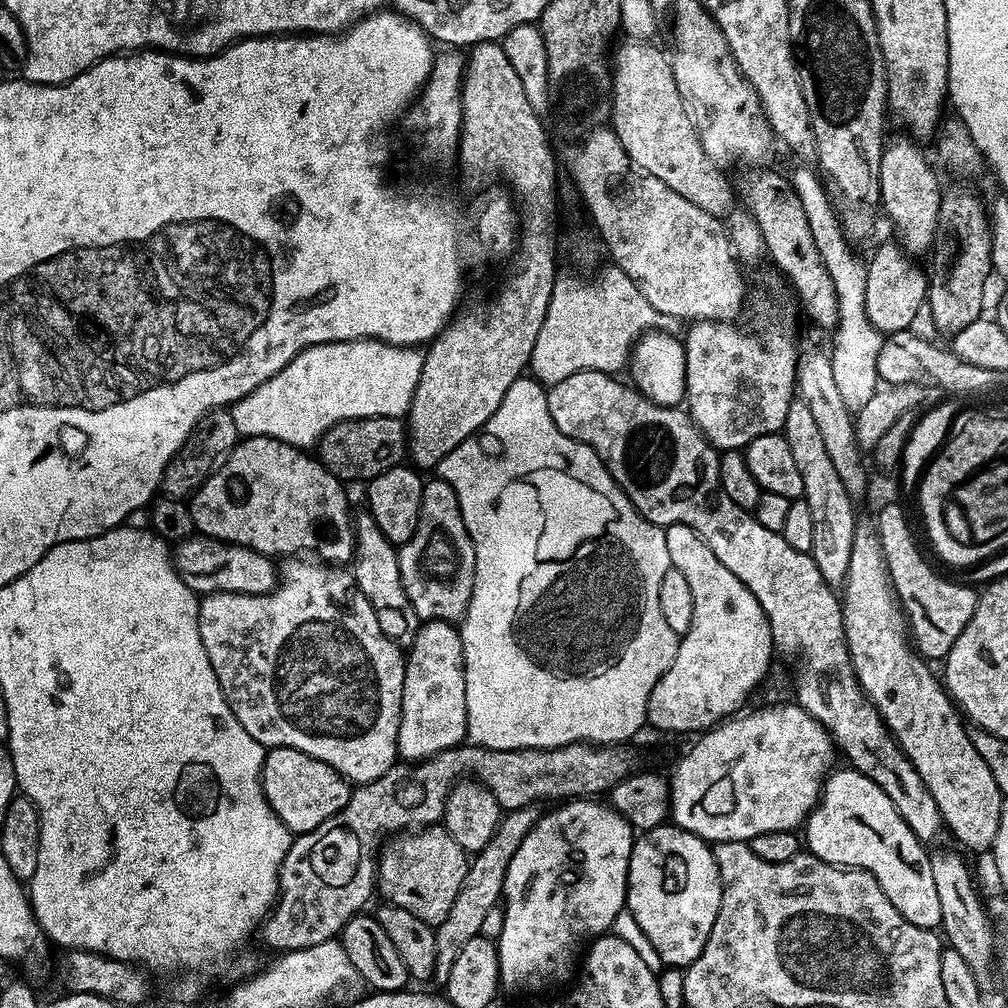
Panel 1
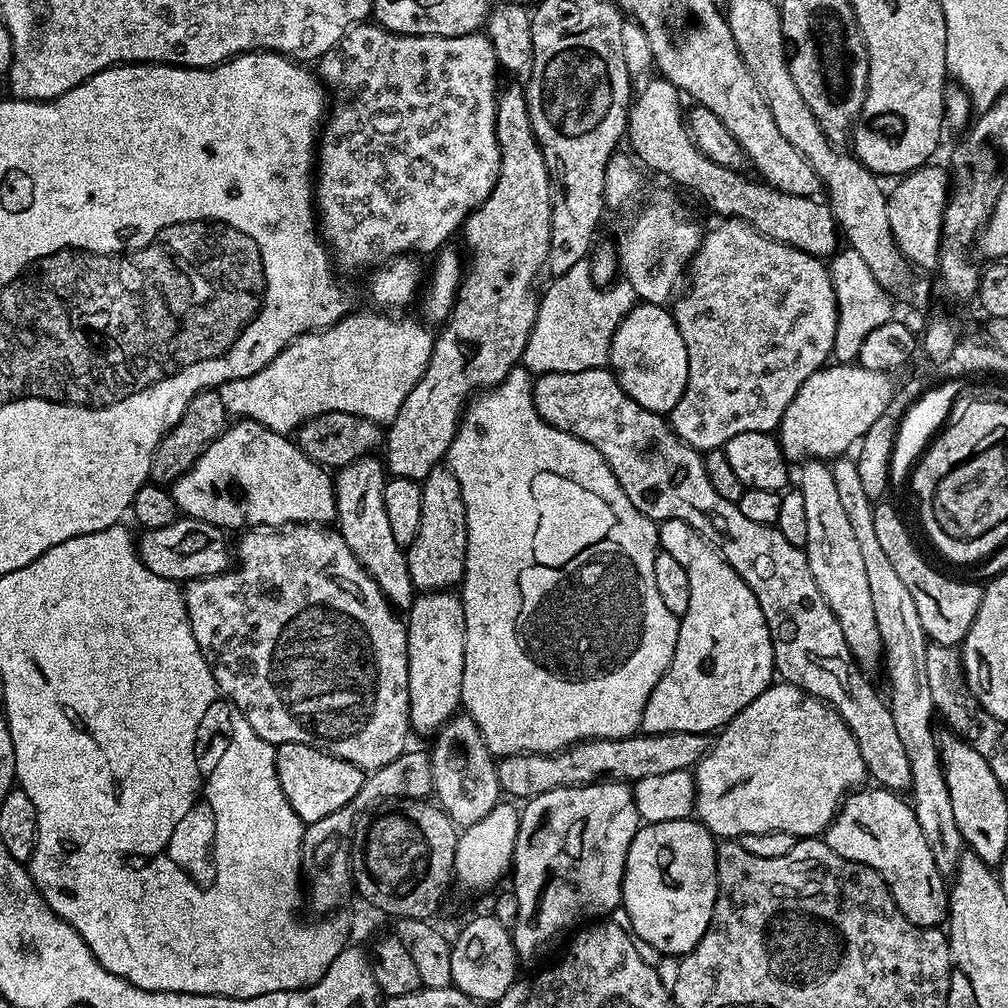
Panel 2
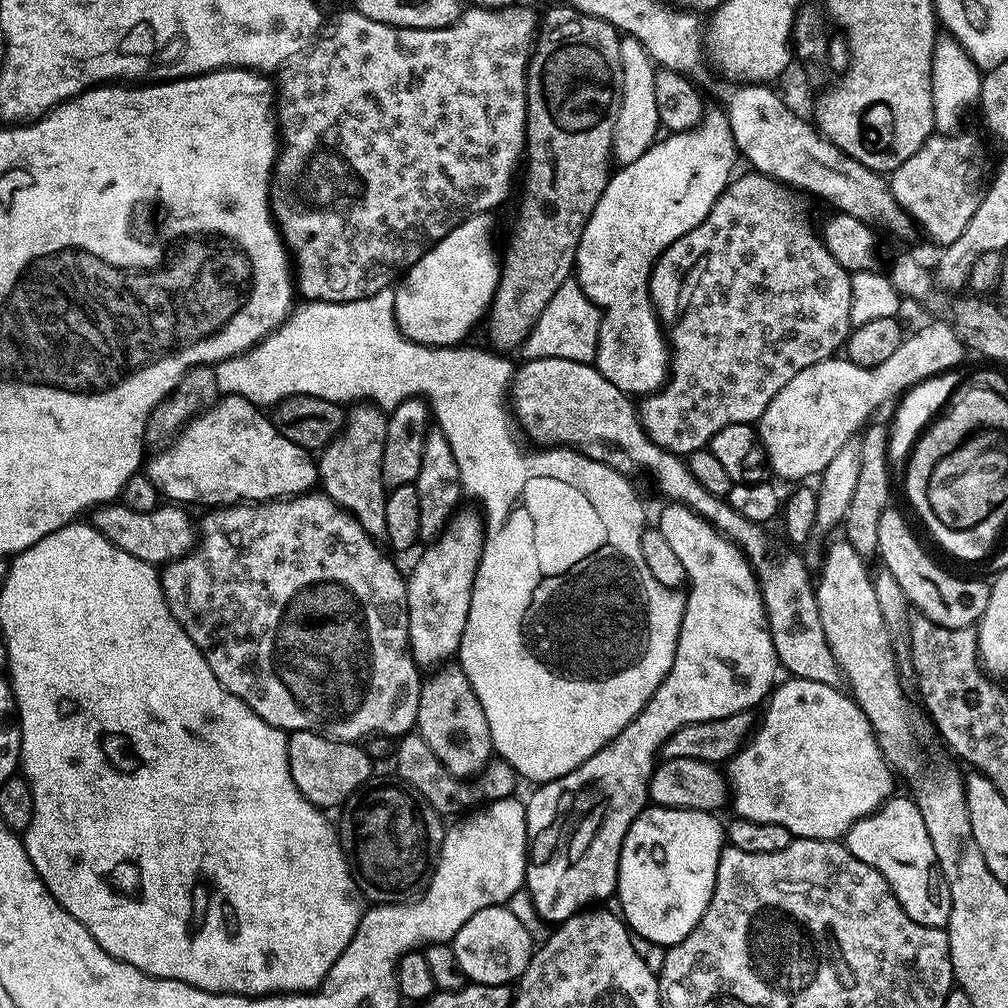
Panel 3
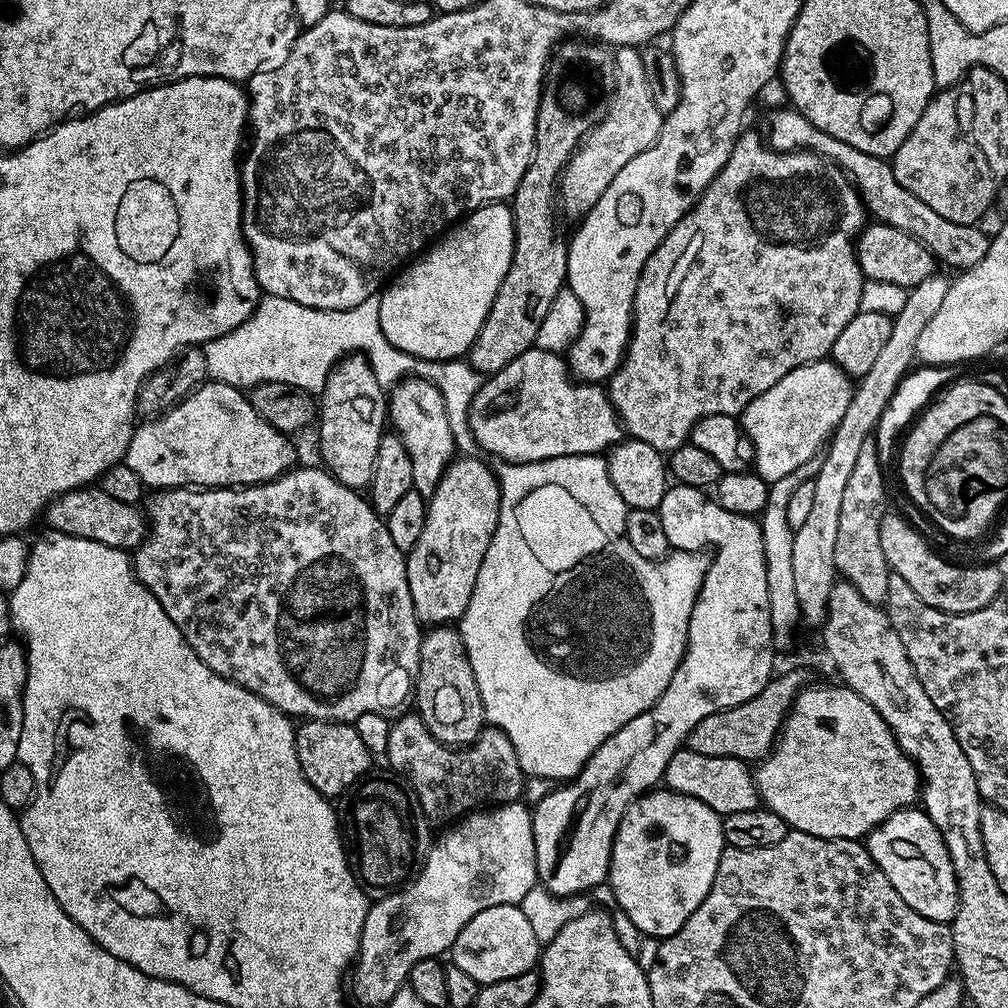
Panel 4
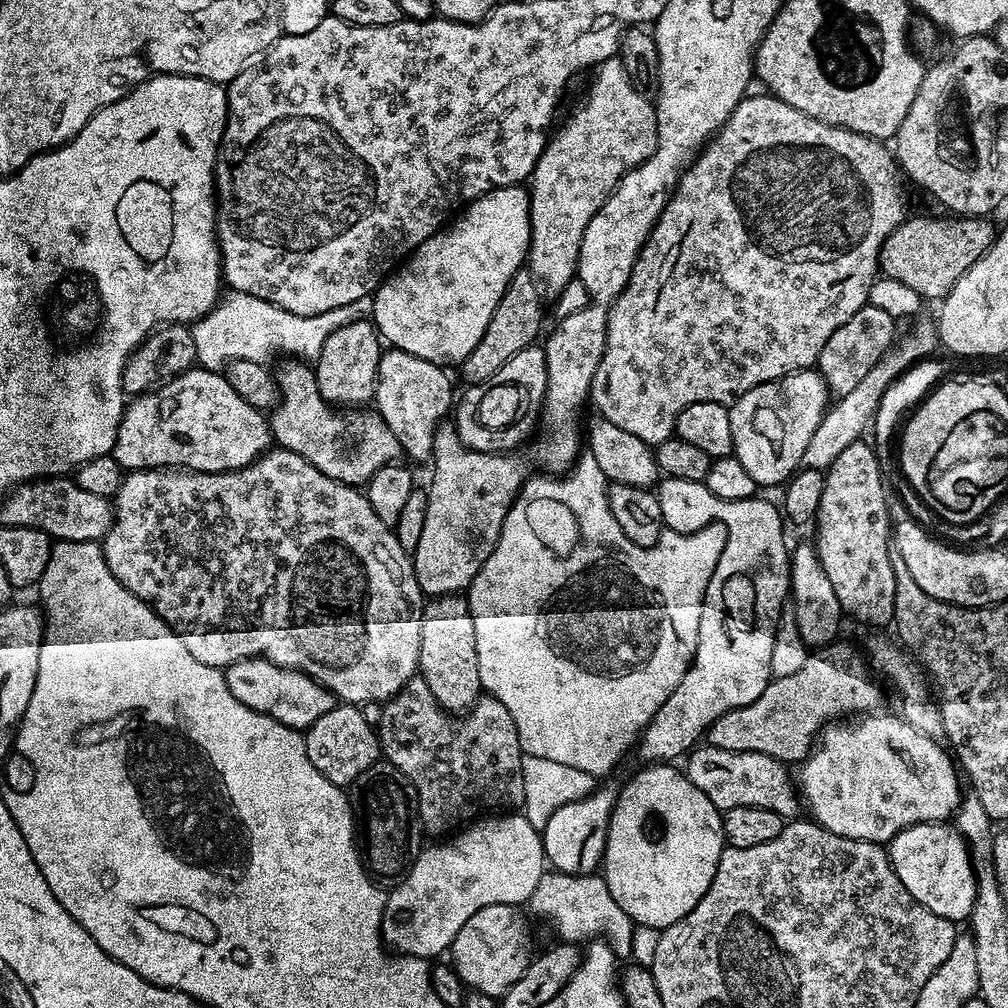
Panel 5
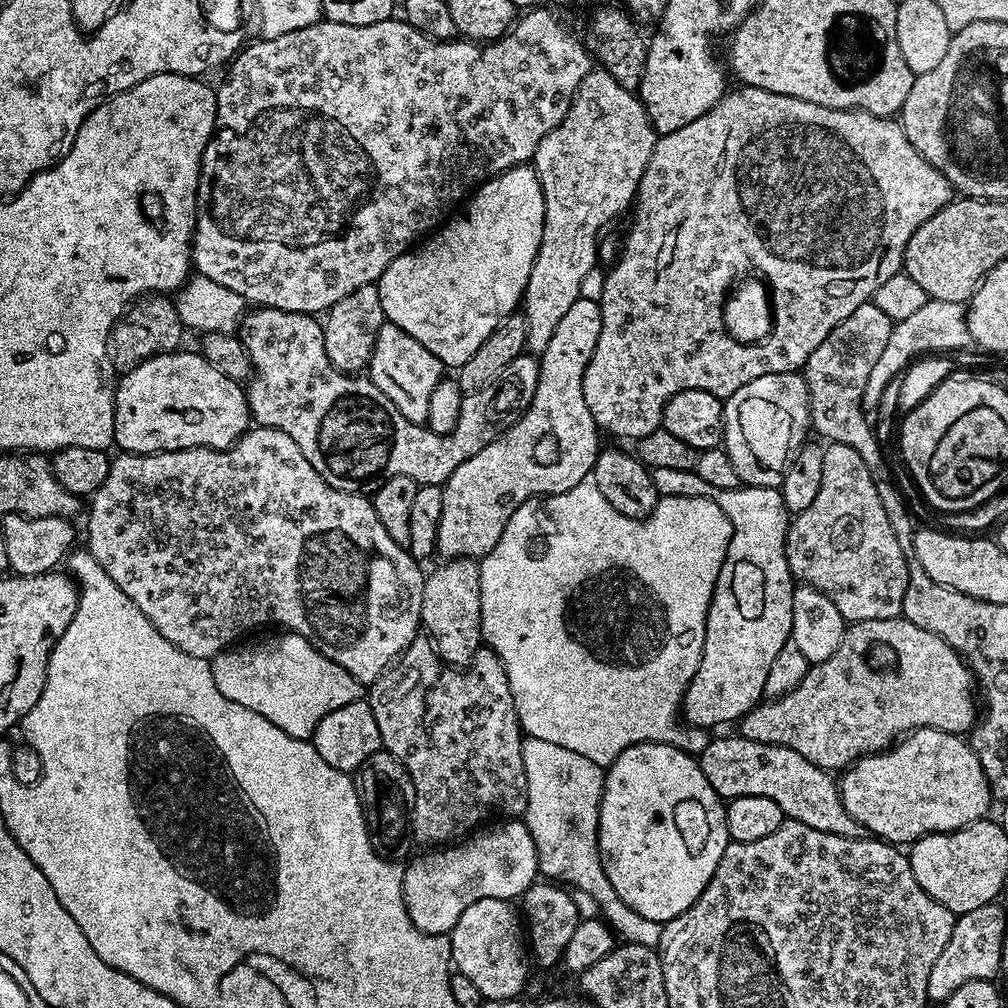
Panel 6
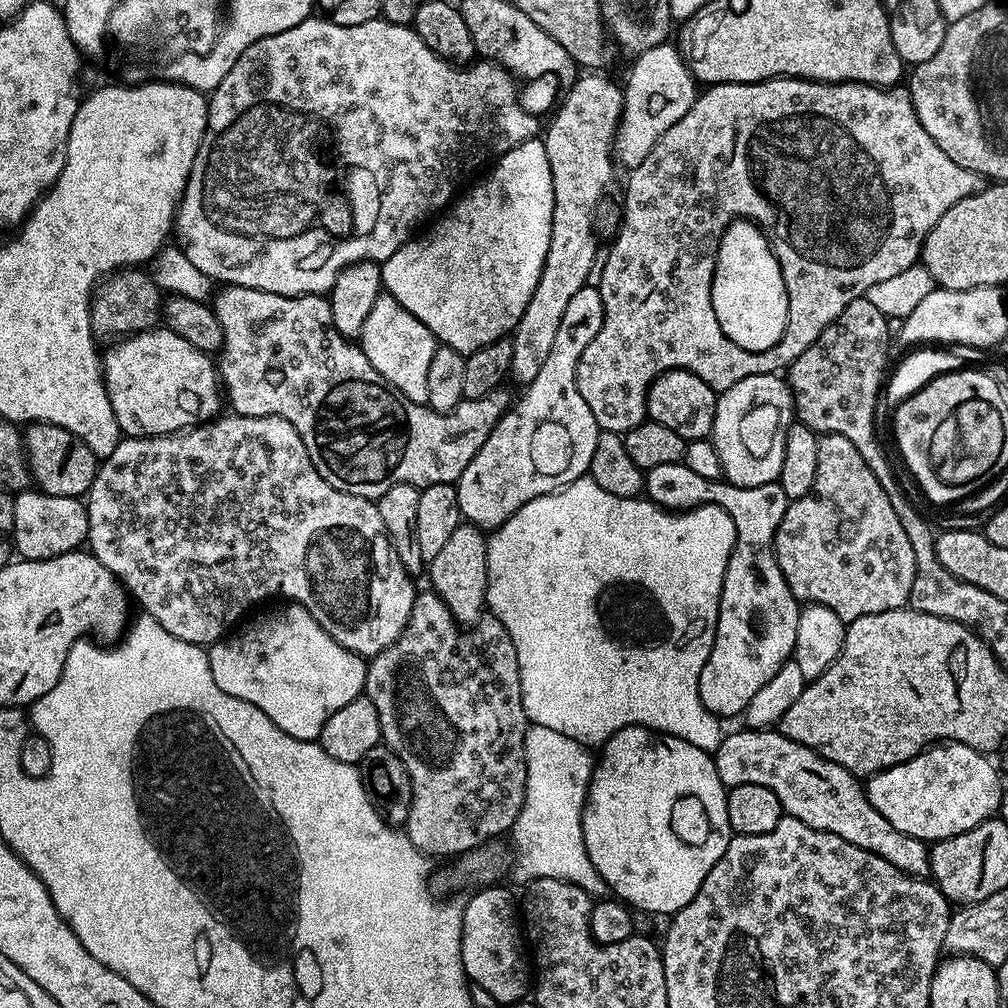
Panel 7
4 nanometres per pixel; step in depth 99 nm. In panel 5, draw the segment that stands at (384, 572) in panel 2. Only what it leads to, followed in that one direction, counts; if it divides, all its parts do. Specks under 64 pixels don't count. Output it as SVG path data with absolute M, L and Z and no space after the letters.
M368 318L334 330L314 361L316 381L324 400L333 406L367 405L376 395L376 375L382 355L380 344L382 337Z

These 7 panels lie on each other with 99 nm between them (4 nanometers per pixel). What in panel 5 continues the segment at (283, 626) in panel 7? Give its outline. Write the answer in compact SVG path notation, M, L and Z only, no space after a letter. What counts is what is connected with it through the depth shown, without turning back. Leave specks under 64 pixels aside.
M263 658L241 660L238 665L240 673L231 677L230 684L236 691L238 702L242 706L250 706L250 710L266 714L278 722L282 722L287 728L306 730L326 710L335 708L338 701L324 685L312 680L305 672L295 672L294 669L283 668L280 664L271 664Z

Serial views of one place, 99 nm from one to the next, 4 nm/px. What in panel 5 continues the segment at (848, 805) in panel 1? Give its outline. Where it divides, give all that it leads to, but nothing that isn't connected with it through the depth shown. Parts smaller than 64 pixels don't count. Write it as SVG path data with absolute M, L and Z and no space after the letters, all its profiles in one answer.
M951 823L912 824L887 841L886 851L902 886L926 910L934 910L934 914L953 922L971 917L976 901L976 870L967 840Z

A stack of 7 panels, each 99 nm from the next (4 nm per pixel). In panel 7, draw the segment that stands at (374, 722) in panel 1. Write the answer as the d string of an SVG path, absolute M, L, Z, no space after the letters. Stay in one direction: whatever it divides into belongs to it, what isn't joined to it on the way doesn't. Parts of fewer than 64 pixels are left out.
M224 414L215 420L197 424L194 428L171 432L165 436L124 436L118 446L114 446L114 454L103 457L102 463L97 467L86 503L86 544L92 555L98 558L98 562L102 562L102 566L106 566L106 570L115 574L129 597L135 603L137 600L145 608L141 609L147 615L153 616L158 626L162 626L162 630L174 634L174 638L182 642L209 646L208 644L214 643L215 640L223 641L223 636L231 630L232 624L239 625L253 611L251 608L255 604L260 604L281 592L285 601L301 604L306 610L310 610L318 626L322 626L322 630L326 630L326 634L330 634L334 642L338 642L346 650L357 652L359 656L371 658L389 648L400 637L418 595L418 588L412 585L415 584L413 577L405 572L398 554L392 549L392 543L388 541L382 514L378 514L375 503L361 496L334 490L334 486L330 486L330 482L326 482L326 478L322 478L318 470L314 470L314 462L310 462L310 454L307 453L298 431L282 417Z

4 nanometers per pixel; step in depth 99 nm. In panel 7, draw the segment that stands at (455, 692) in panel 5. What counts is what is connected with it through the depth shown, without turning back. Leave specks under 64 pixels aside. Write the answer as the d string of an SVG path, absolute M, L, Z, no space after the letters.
M460 523L433 560L427 561L426 577L431 591L437 592L457 624L471 626L480 619L488 598L488 542L474 524Z

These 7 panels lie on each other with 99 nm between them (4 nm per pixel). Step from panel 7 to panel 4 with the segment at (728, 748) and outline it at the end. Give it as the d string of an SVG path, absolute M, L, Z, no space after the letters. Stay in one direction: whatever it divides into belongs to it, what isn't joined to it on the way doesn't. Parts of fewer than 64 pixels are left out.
M686 746L670 758L663 783L669 792L686 794L690 798L698 798L698 802L706 802L706 806L710 806L710 810L722 818L738 814L738 810L754 810L762 804L753 769L745 761L738 758L710 758L710 754L691 752Z

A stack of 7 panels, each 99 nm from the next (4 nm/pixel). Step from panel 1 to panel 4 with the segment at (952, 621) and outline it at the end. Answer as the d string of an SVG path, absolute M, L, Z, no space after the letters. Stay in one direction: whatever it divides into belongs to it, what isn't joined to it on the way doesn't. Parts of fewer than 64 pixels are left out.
M892 510L885 511L882 526L878 530L878 538L882 538L882 554L886 554L889 569L895 575L906 578L910 582L914 594L922 598L930 606L943 612L969 612L982 610L993 603L1004 584L1004 576L997 565L992 562L979 562L973 568L959 568L948 560L943 560L932 548Z

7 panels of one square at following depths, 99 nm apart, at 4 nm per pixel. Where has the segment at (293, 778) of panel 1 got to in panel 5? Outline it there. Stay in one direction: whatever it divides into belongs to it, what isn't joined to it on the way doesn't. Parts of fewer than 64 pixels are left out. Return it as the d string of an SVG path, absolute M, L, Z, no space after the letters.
M337 703L335 708L326 710L318 722L311 724L303 733L306 754L314 762L314 770L330 782L351 786L354 778L362 774L371 764L381 759L380 738L377 729L364 717L365 709L355 704Z

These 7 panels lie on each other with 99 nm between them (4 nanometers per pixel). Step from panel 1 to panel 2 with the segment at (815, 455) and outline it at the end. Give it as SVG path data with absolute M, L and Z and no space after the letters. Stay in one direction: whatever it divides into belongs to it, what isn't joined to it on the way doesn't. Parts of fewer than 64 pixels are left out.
M809 458L799 465L798 491L806 498L806 538L803 550L808 556L810 574L826 598L826 606L834 610L838 626L846 637L846 646L852 651L852 659L861 669L869 670L881 663L884 655L882 634L878 634L878 618L874 618L874 598L870 598L870 586L866 579L866 565L854 539L854 529L846 518L838 490L834 487L831 467L819 458Z

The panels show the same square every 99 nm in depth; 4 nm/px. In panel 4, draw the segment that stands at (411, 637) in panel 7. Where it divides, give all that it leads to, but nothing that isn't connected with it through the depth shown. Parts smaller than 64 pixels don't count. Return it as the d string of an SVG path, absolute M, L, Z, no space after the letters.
M411 715L398 717L388 732L387 767L393 772L399 772L405 780L410 782L410 786L414 786L422 802L422 810L428 815L433 825L439 826L444 823L447 825L485 806L514 804L525 795L526 777L520 768L518 754L514 754L514 746L510 746L510 738L500 728L485 727L480 737L467 748L450 748L447 744L438 742L434 734L430 734L420 715Z

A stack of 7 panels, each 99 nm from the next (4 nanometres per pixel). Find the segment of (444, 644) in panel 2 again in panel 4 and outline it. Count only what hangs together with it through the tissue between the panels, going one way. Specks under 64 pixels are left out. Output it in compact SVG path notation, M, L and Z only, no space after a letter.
M456 458L448 465L438 490L428 500L426 526L422 535L414 550L406 553L410 598L414 602L416 618L424 626L448 626L463 616L466 606L470 606L470 594L474 594L478 570L482 570L482 558L486 558L486 550L490 550L490 542L498 526L500 482L497 473L491 472L480 460L468 459L472 458Z

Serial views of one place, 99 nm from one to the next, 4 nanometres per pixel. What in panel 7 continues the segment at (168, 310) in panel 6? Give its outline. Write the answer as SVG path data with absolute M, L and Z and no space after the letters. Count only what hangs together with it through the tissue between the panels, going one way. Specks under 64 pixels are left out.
M143 267L119 269L107 277L92 293L90 322L97 337L123 338L155 328L162 320L162 293Z

